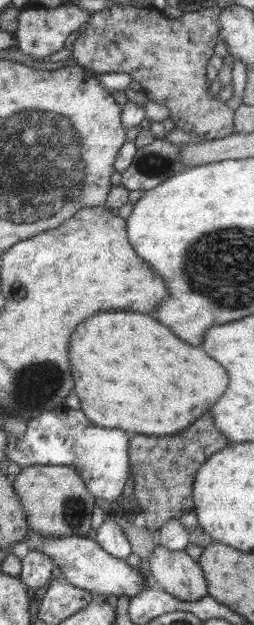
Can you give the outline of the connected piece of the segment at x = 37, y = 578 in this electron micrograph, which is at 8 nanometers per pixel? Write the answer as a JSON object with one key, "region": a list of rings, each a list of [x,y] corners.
{"region":[[[29,549],[21,560],[21,572],[18,578],[25,586],[38,589],[49,581],[53,568],[54,563],[50,557]]]}

